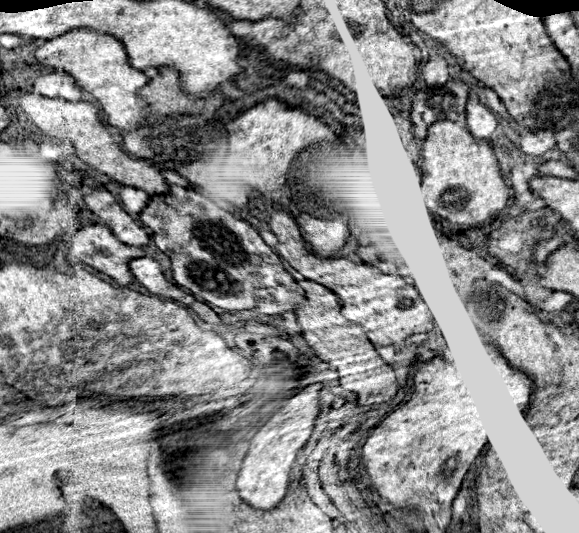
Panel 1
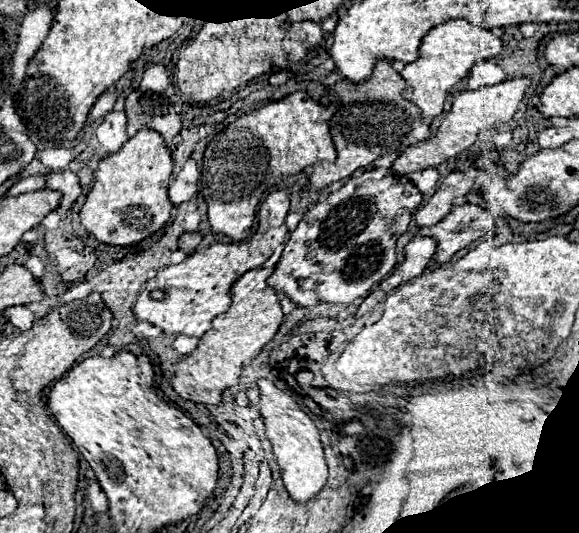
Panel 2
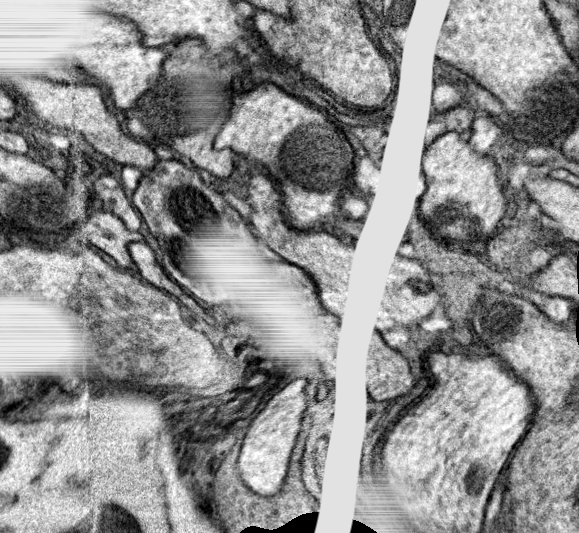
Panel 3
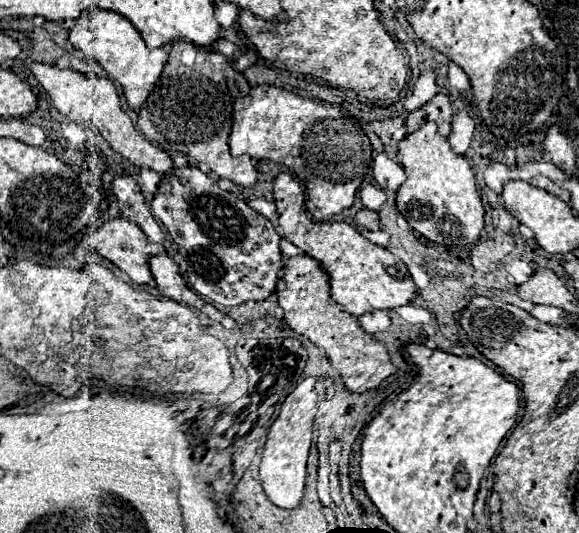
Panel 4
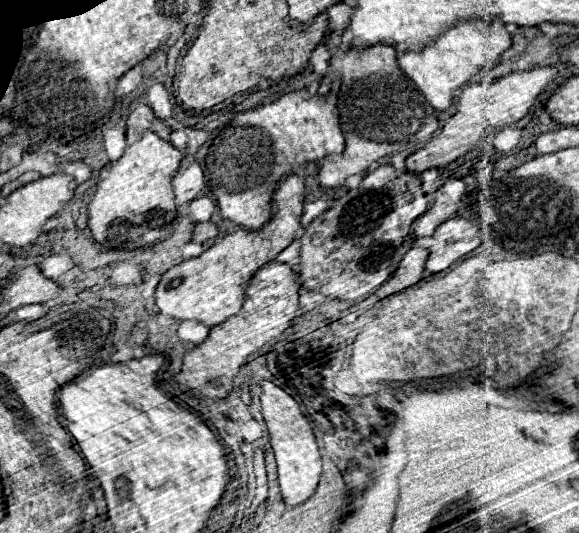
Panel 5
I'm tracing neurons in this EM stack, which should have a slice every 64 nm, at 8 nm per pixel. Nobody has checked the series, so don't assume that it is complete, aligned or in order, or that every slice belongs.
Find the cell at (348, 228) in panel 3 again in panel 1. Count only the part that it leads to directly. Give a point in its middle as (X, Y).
(371, 254)

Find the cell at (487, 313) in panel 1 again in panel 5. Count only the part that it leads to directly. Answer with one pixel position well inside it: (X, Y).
(5, 393)

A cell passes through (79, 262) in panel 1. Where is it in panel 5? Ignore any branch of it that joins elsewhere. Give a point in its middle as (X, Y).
(456, 238)

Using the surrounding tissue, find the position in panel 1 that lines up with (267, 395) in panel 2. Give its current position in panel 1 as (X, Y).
(312, 397)

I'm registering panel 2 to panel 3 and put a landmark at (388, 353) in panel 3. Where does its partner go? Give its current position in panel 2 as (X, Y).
(195, 356)

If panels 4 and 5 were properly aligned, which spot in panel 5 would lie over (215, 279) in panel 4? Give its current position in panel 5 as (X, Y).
(365, 272)

